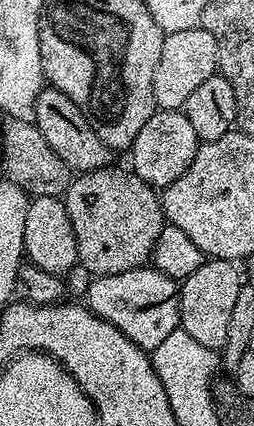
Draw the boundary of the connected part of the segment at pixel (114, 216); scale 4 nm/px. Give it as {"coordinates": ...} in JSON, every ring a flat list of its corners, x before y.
{"coordinates":[[108,164,100,170,88,170,72,177,71,187,65,195,69,220,77,236,78,265,84,266,91,276,129,272,138,266,148,265,157,236,161,236,161,228,165,225,160,195,130,169,114,170,113,166]]}

